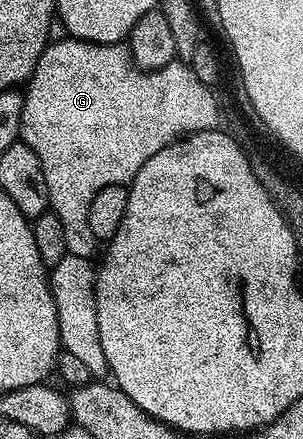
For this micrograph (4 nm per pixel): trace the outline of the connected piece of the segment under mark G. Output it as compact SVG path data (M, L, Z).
M62 36L59 42L54 40L46 45L30 81L24 86L20 138L40 156L40 168L48 183L50 210L64 224L67 254L93 259L99 253L98 238L88 228L88 208L92 208L92 199L100 188L126 186L160 148L168 148L168 144L187 134L219 129L214 93L181 60L159 70L144 71L135 66L129 49L122 44L81 42L78 38Z

